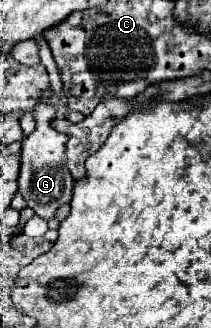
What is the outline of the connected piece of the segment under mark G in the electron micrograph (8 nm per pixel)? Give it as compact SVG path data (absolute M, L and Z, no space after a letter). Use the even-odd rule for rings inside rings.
M38 103L32 109L32 117L36 121L36 129L22 139L22 159L20 159L20 177L18 189L28 203L28 207L42 219L52 219L56 209L62 203L70 203L74 179L70 171L66 171L66 135L54 131L50 127L50 119L54 119L54 105Z

